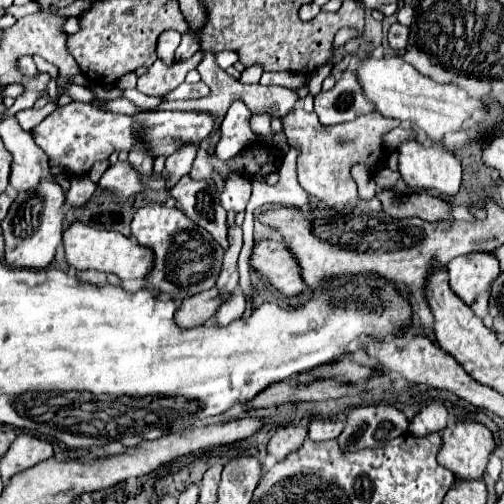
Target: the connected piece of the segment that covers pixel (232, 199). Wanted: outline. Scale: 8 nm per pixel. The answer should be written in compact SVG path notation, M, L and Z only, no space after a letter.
M231 173L225 179L225 187L221 191L221 205L227 211L243 211L251 197L251 179L245 173Z

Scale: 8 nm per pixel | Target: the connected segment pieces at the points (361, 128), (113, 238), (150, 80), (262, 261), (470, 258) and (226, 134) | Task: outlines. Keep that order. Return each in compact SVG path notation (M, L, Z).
M295 107L291 113L281 117L281 123L289 145L299 149L297 173L301 187L319 201L325 201L329 207L357 205L357 185L349 173L351 165L365 163L375 167L381 159L385 159L381 149L381 135L399 127L397 119L387 119L377 111L361 115L349 123L325 127L319 123L315 113L307 113L301 107Z
M73 223L63 233L63 243L65 243L65 259L73 269L77 271L97 269L105 273L115 273L121 281L121 286L131 293L144 288L144 279L153 269L153 251L149 247L133 243L129 237L121 235L119 231Z
M197 53L195 57L183 61L183 63L175 63L173 67L163 67L163 61L155 61L149 71L145 75L139 77L137 81L137 89L145 95L157 95L163 97L165 93L173 91L175 87L179 87L185 81L187 71L195 69L197 63L201 61L201 53Z
M255 241L249 265L251 269L267 277L267 281L285 297L295 297L307 287L299 277L299 265L295 265L295 257L287 253L287 245L283 241Z
M467 253L455 257L447 265L447 269L451 277L451 289L467 305L471 305L477 295L485 291L489 283L493 283L495 277L501 273L495 253Z
M235 101L221 123L221 141L217 145L217 157L221 161L233 159L235 153L243 151L255 139L249 127L249 119L251 111L241 101Z

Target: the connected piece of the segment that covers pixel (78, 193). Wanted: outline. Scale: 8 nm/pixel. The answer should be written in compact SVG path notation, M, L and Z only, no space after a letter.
M89 175L75 177L75 181L71 181L71 191L67 191L67 205L85 205L91 199L95 187L97 185L89 179Z

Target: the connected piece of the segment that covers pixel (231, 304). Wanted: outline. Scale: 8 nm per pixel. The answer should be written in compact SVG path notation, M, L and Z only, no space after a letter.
M235 291L235 295L223 303L223 309L215 315L217 325L229 325L231 321L239 319L245 313L245 295L243 291Z

